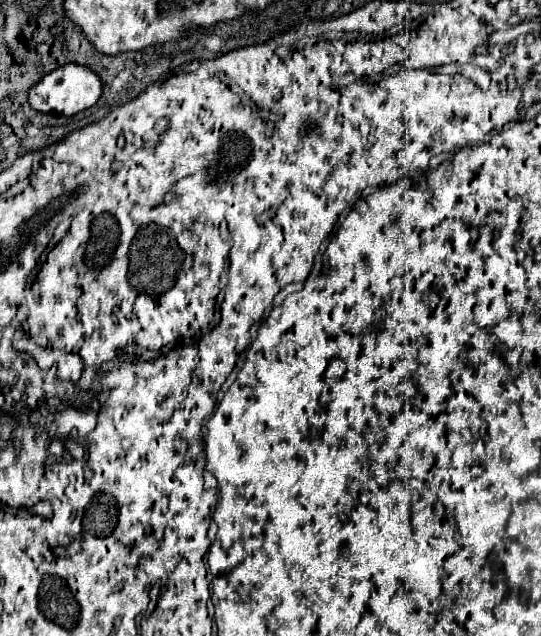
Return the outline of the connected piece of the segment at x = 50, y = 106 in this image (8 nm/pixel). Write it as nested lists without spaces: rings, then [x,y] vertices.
[[[69,62],[69,64],[55,68],[47,76],[43,76],[41,82],[31,88],[29,104],[37,112],[55,112],[55,114],[63,114],[63,116],[73,116],[85,108],[91,108],[101,98],[101,88],[103,88],[103,82],[97,72],[93,72],[87,66]]]

